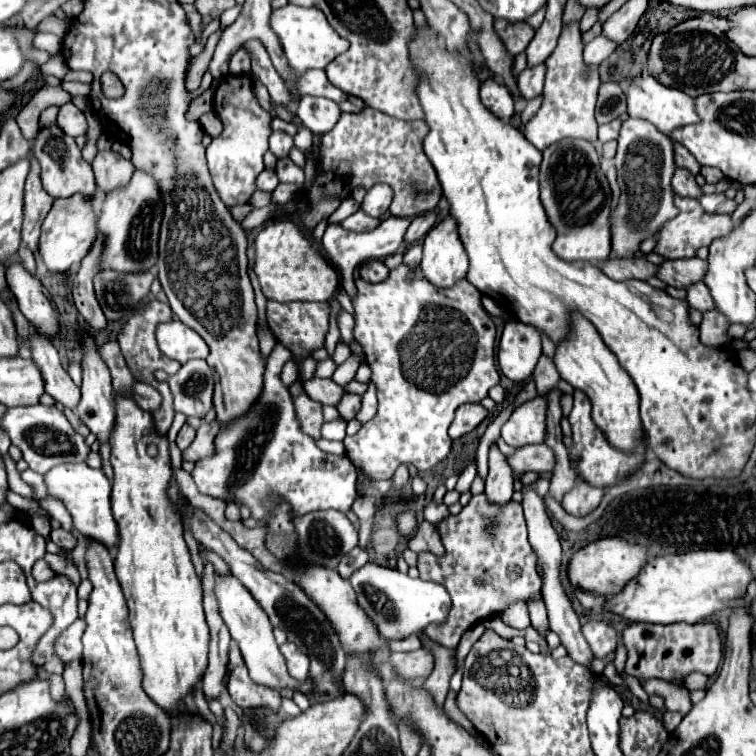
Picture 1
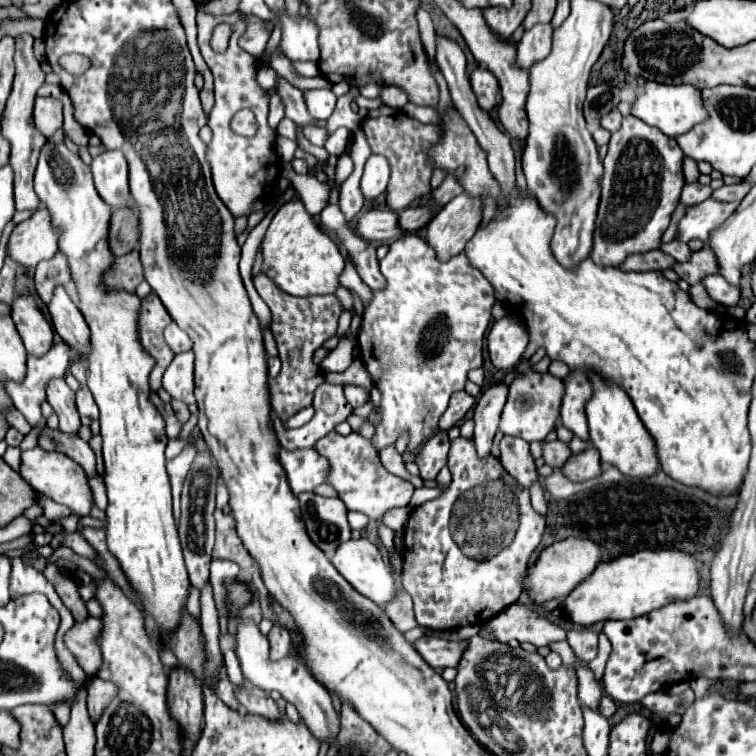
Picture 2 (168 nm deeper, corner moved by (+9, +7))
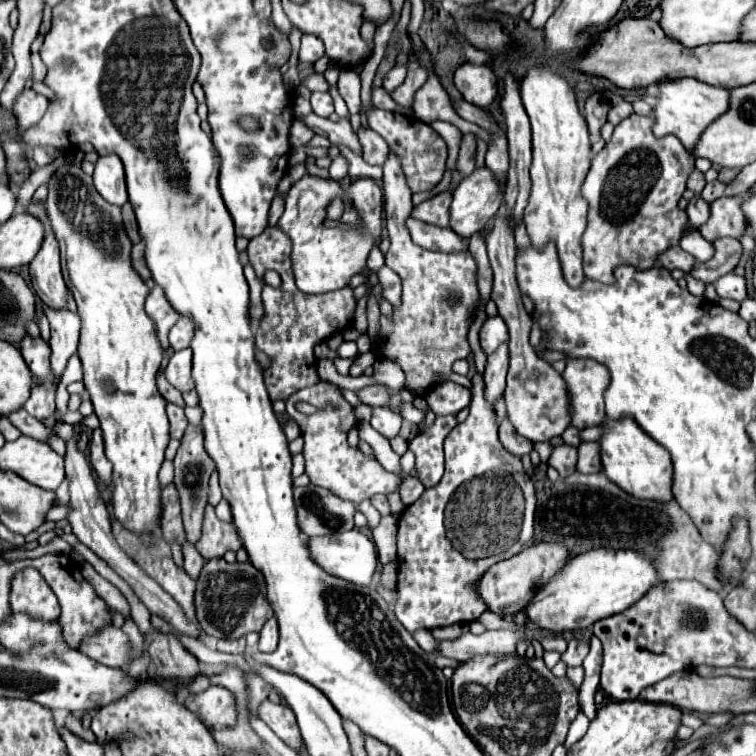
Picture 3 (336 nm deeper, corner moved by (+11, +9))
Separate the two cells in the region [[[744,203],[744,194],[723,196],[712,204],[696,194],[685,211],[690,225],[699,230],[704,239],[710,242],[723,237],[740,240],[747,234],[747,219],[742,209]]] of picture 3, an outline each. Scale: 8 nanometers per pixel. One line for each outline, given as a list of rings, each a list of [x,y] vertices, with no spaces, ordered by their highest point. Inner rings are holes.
[[[696,194],[694,198],[690,199],[687,206],[685,211],[689,217],[690,225],[699,230],[699,227],[705,225],[705,222],[708,222],[708,218],[710,218],[711,204],[707,203],[700,194]]]
[[[744,194],[723,196],[713,201],[708,222],[699,227],[704,239],[710,242],[723,237],[733,237],[733,239],[740,240],[740,237],[746,235],[747,219],[742,209],[744,203]]]

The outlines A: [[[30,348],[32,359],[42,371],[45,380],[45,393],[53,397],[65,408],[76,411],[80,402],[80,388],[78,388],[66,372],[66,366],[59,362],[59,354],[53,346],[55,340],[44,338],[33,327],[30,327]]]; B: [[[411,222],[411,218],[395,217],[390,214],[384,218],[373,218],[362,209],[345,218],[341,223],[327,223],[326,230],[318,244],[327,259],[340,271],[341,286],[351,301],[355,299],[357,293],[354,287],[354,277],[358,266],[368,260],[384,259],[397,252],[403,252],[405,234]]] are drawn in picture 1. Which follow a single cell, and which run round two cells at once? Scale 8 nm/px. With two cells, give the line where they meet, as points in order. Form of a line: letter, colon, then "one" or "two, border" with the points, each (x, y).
A: one
B: two, border (383, 218), (373, 229), (361, 232), (350, 231), (342, 227), (340, 223)

